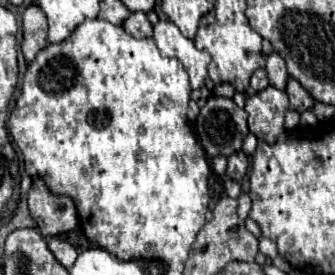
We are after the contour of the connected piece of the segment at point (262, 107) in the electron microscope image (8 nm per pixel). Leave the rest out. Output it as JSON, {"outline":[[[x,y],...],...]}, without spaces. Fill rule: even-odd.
{"outline":[[[274,86],[250,96],[246,100],[248,128],[250,132],[268,144],[274,144],[276,138],[284,132],[284,114],[288,110],[288,94]]]}

